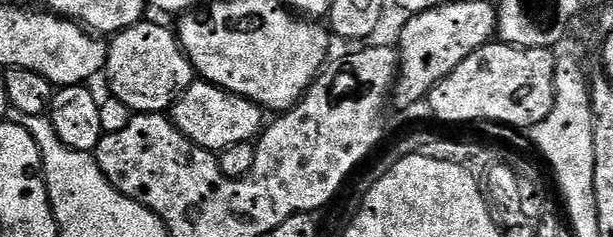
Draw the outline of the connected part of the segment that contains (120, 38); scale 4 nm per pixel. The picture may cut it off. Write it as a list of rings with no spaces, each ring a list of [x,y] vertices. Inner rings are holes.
[[[143,20],[111,39],[106,75],[111,97],[122,100],[132,111],[159,114],[171,111],[194,80],[192,61],[184,55],[179,37],[156,22]]]

